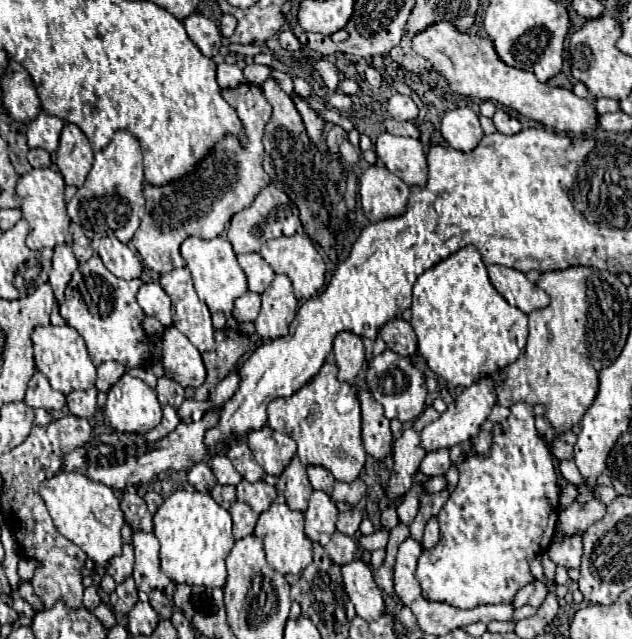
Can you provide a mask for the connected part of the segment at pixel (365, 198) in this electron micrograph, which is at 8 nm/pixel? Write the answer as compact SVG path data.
M374 164L360 176L360 196L364 216L370 222L380 222L406 212L410 190L382 164Z

